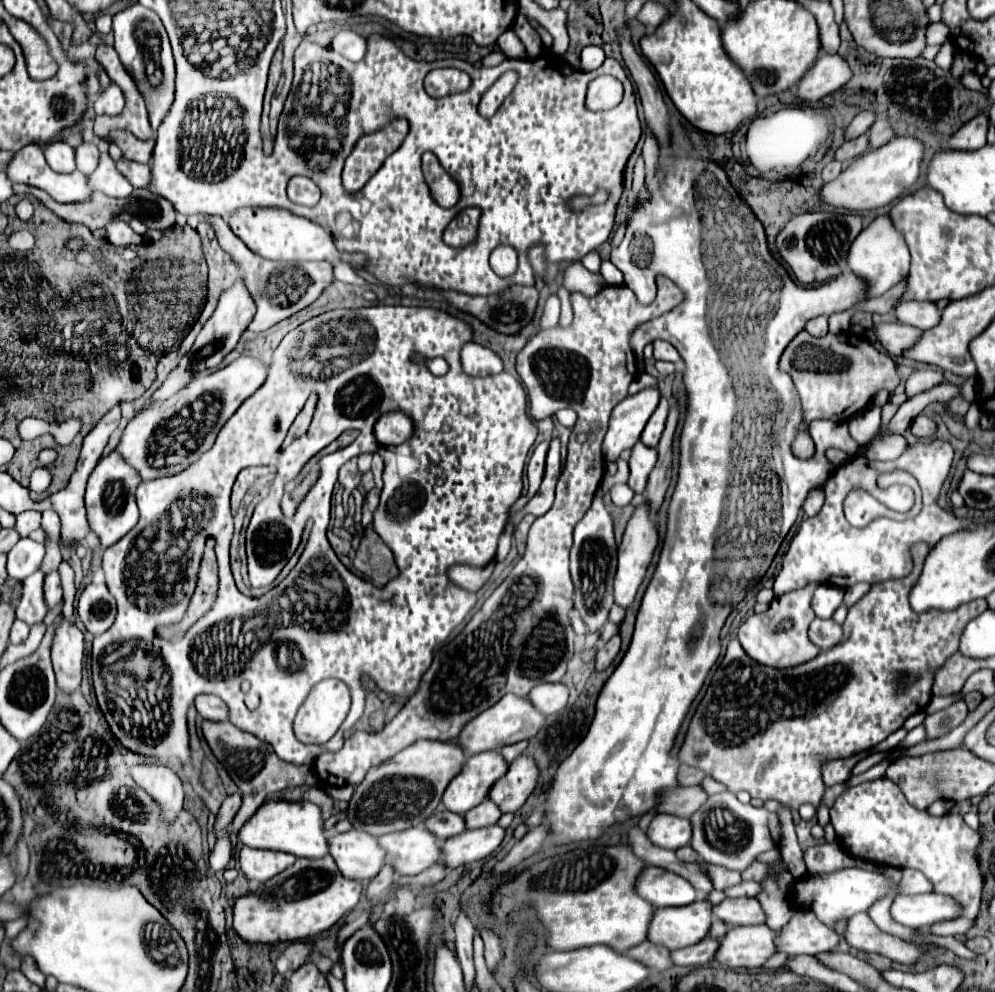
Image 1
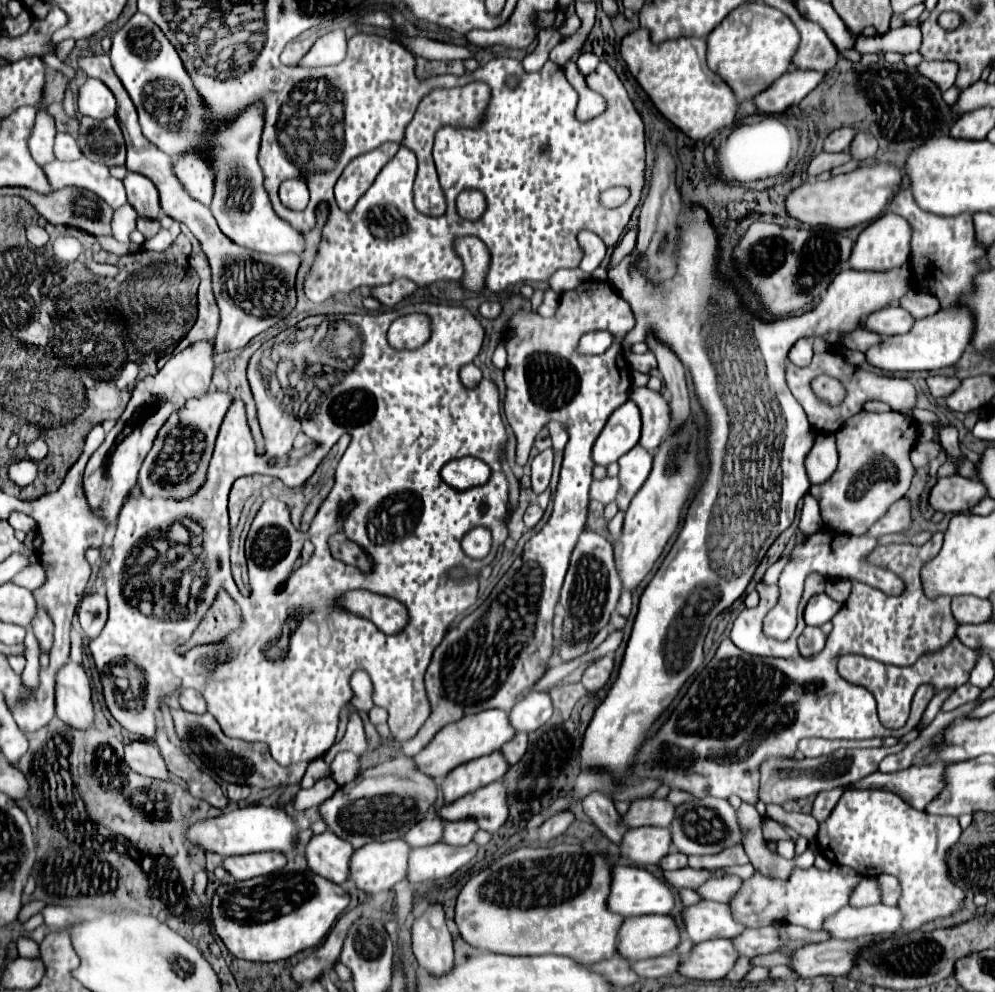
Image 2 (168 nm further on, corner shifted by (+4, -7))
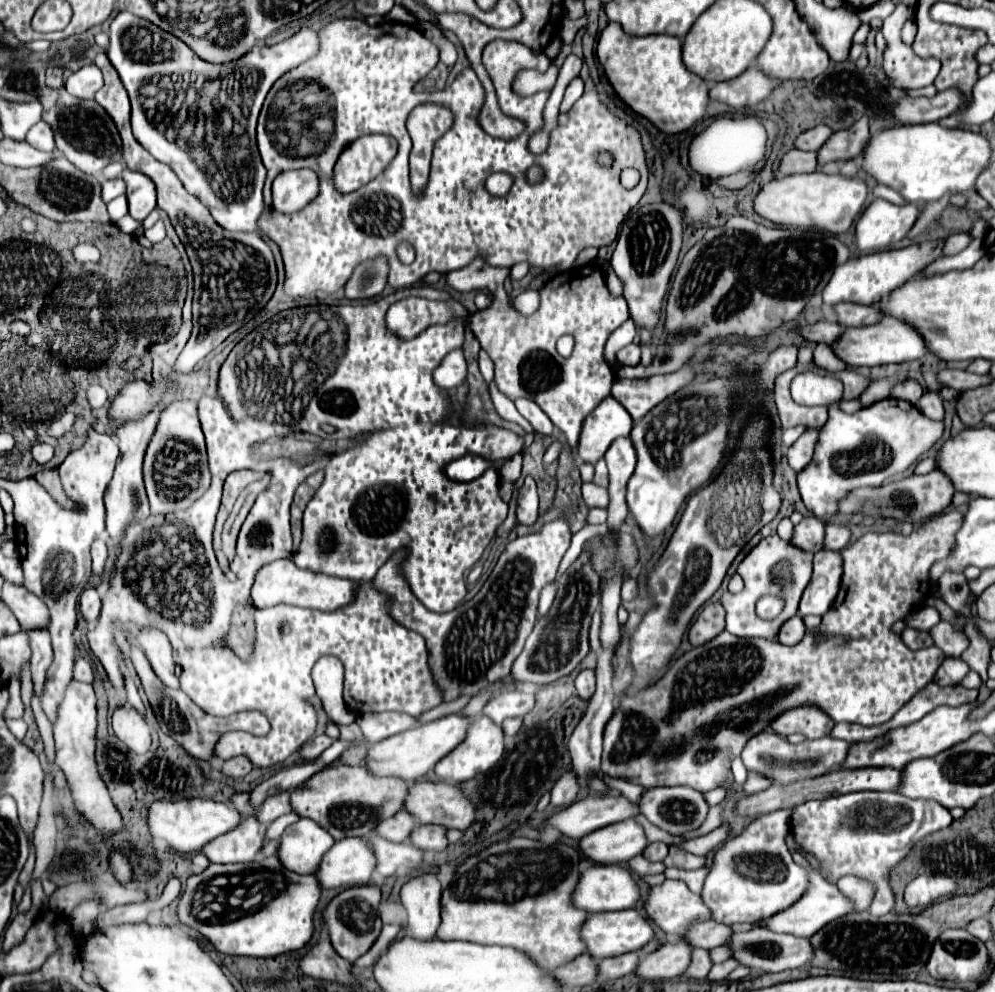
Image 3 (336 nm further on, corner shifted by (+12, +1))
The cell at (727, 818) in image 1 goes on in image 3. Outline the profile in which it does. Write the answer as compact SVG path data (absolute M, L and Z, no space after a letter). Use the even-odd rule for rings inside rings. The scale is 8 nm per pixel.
M687 786L649 788L639 800L639 808L653 826L669 834L699 828L709 812L703 794Z

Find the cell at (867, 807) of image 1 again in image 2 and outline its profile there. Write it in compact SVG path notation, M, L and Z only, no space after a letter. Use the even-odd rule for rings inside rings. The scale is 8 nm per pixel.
M847 790L837 806L833 808L831 816L819 824L817 832L817 848L819 852L833 864L851 866L861 876L879 876L879 874L893 874L899 878L903 886L901 902L897 904L905 914L903 928L917 930L927 922L953 916L965 908L965 892L951 880L947 874L947 852L953 844L959 842L963 830L959 820L953 816L931 816L927 812L919 812L905 804L897 794L887 790Z

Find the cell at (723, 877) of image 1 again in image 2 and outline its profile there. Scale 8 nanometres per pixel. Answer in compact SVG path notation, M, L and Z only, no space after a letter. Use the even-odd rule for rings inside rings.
M685 868L685 870L677 870L677 872L663 872L665 882L669 882L673 888L699 888L703 886L707 880L711 878L721 878L727 872L723 868L719 870L695 870L695 868Z

